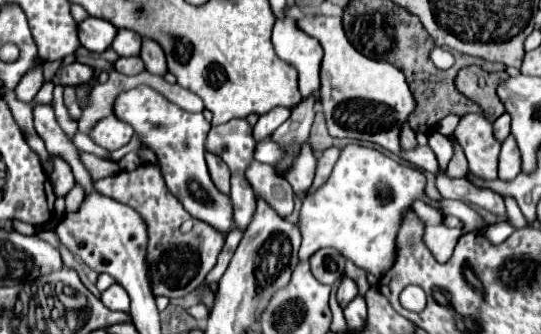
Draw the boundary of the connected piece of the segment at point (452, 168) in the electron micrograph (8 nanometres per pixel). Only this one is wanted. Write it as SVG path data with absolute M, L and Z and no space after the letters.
M455 144L455 154L453 154L451 162L447 164L445 172L449 174L449 178L465 178L469 174L467 158L465 158L465 154L463 154L463 150L461 150L459 144Z

